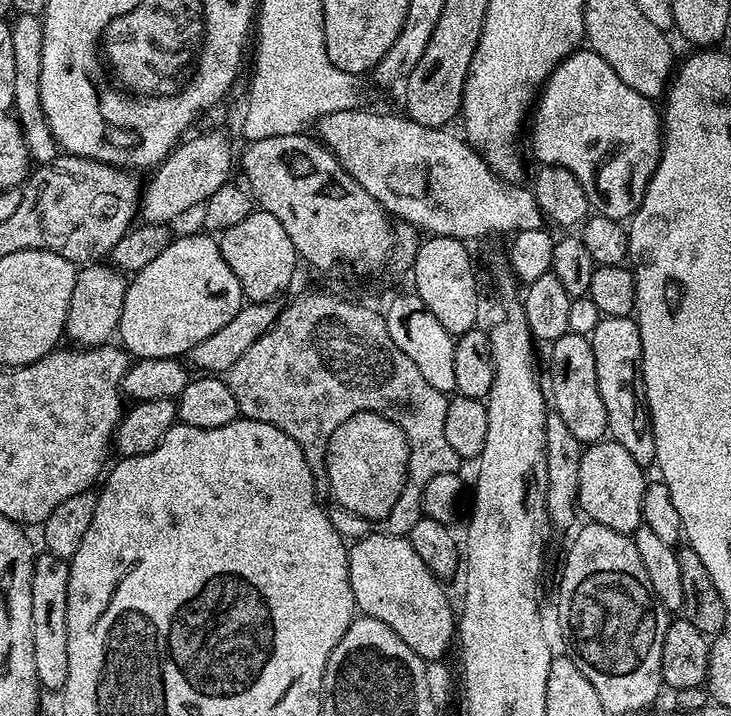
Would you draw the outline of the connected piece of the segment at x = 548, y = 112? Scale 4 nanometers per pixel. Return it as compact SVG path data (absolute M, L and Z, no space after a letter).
M591 50L571 52L544 81L534 105L530 132L531 128L532 152L540 159L539 163L557 164L570 170L582 190L586 190L589 205L599 215L624 222L639 210L646 186L660 161L660 151L664 149L662 116L653 101L638 94L638 90L630 90L614 74L614 66L606 58Z

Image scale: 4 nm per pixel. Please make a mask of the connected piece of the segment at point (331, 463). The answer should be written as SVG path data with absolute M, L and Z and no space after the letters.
M360 411L339 424L328 439L324 471L330 492L343 511L382 522L407 484L411 456L408 435L383 413Z

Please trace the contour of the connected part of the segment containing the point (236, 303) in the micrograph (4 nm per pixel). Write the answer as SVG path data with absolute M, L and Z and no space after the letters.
M177 235L154 262L142 266L129 279L118 340L133 357L141 360L183 357L198 342L222 330L244 307L244 291L238 278L234 278L234 270L226 266L219 243L211 235L203 235Z

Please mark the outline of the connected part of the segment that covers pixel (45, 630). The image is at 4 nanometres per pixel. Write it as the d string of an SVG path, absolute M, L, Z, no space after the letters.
M47 550L41 551L34 562L30 582L32 601L32 629L34 630L34 670L38 670L41 689L59 693L66 686L66 673L70 671L70 653L66 651L66 610L68 609L69 561L58 558Z

